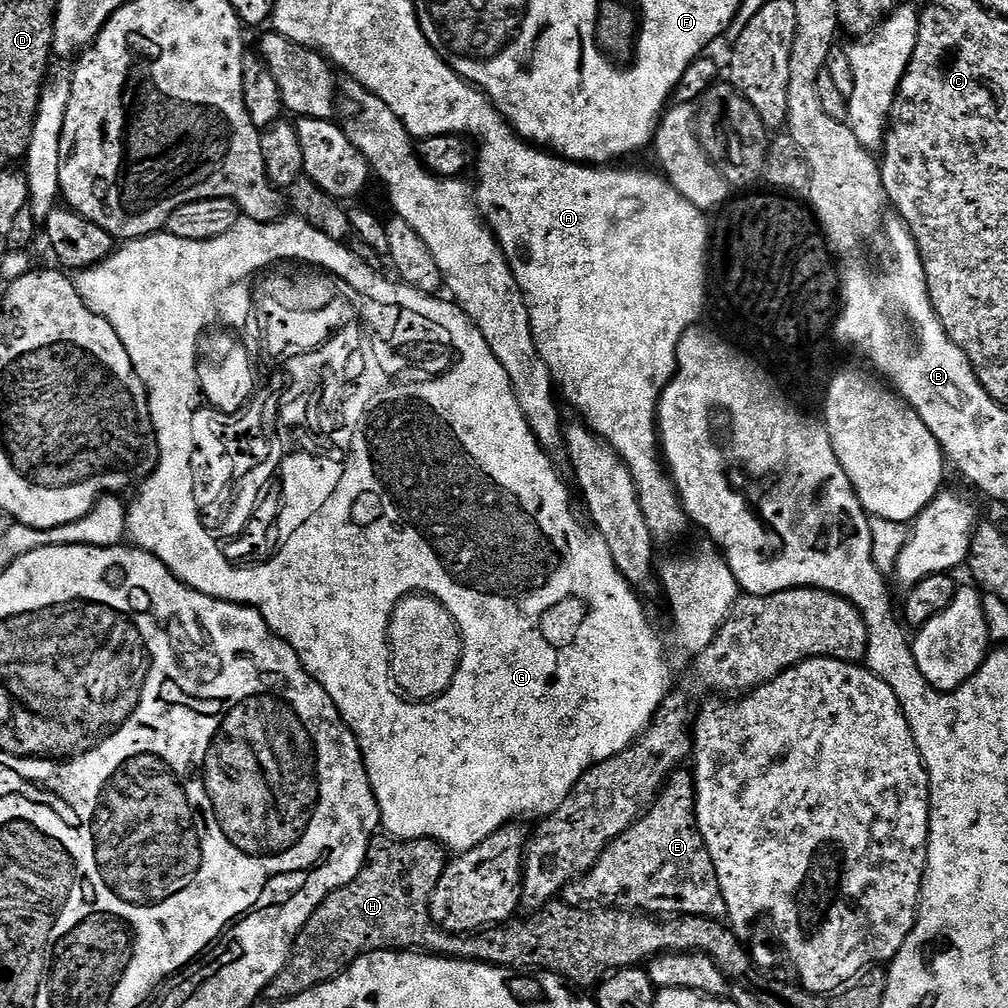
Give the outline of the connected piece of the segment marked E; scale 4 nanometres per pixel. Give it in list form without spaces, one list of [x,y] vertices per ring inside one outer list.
[[[688,774],[684,784],[676,788],[680,796],[657,796],[655,804],[635,820],[598,858],[593,868],[568,884],[562,893],[563,903],[577,906],[603,906],[605,908],[622,908],[629,912],[655,914],[660,918],[679,918],[682,916],[711,916],[720,918],[727,913],[728,907],[722,898],[718,886],[718,874],[710,858],[710,850],[698,830],[696,817],[696,777]]]

